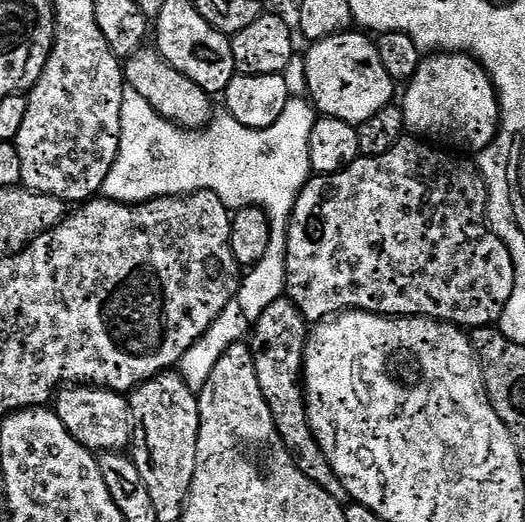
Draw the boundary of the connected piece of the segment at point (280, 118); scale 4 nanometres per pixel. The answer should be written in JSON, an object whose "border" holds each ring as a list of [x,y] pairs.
{"border":[[[293,97],[286,99],[268,127],[259,129],[243,127],[241,124],[223,118],[222,120],[212,119],[200,128],[188,128],[154,117],[153,124],[133,135],[129,130],[122,130],[119,119],[113,118],[113,116],[108,117],[104,135],[120,140],[119,148],[103,178],[100,195],[106,200],[119,204],[139,204],[165,196],[182,197],[201,194],[197,192],[209,192],[225,207],[231,209],[231,212],[237,212],[243,208],[263,208],[269,222],[269,244],[273,250],[273,256],[264,253],[248,271],[250,273],[246,276],[244,285],[238,294],[235,294],[235,300],[241,306],[241,310],[249,322],[253,324],[262,316],[264,310],[270,307],[267,305],[267,298],[275,300],[275,292],[280,292],[277,288],[285,288],[275,286],[281,282],[279,268],[283,264],[281,262],[283,258],[279,252],[283,252],[283,247],[285,247],[288,222],[292,216],[297,194],[309,179],[308,167],[304,163],[301,165],[295,162],[293,154],[300,144],[302,147],[316,121],[317,116],[314,109],[309,106],[301,108],[298,100]]]}

